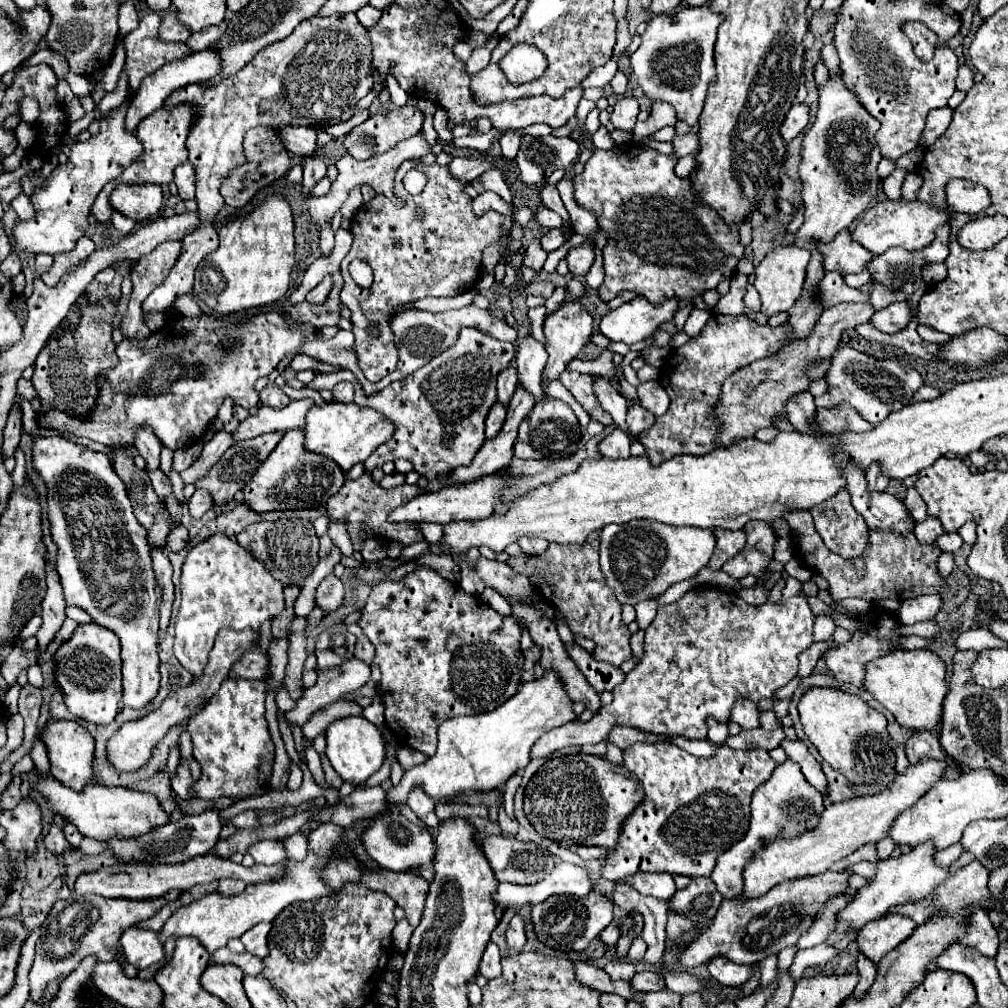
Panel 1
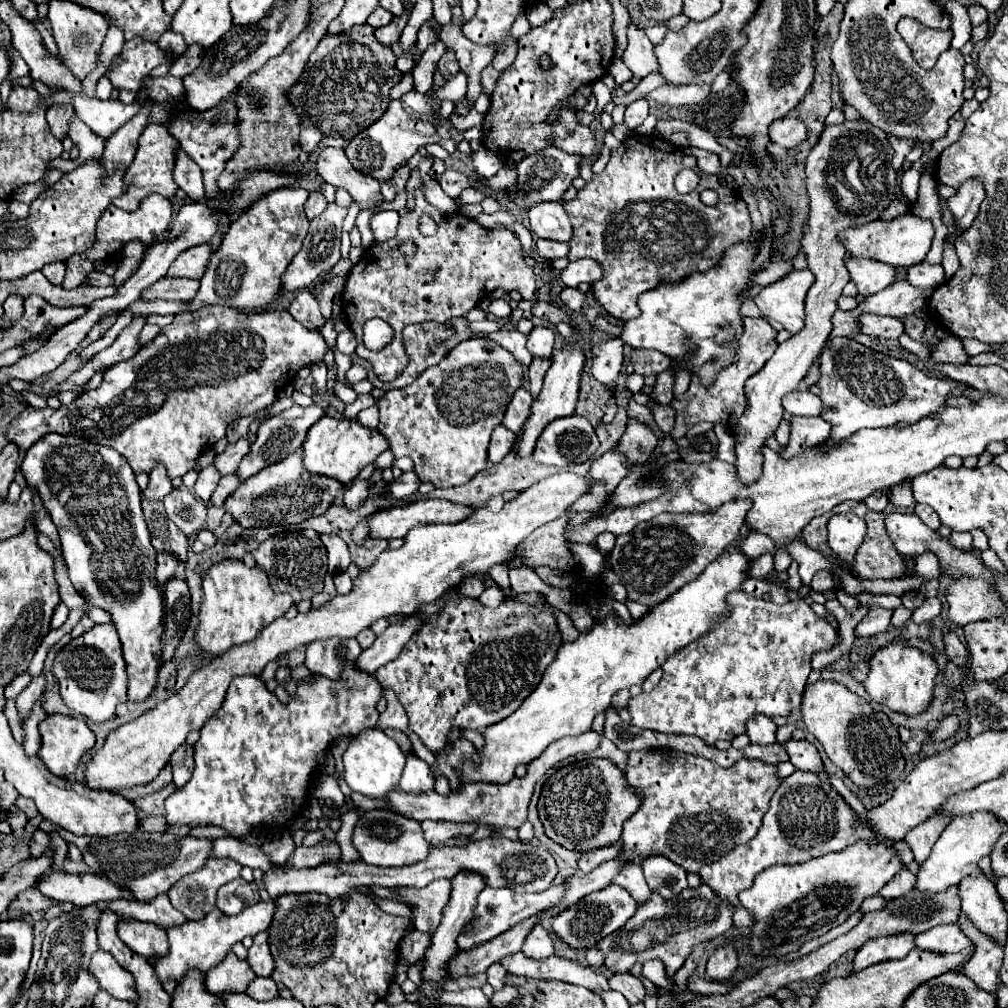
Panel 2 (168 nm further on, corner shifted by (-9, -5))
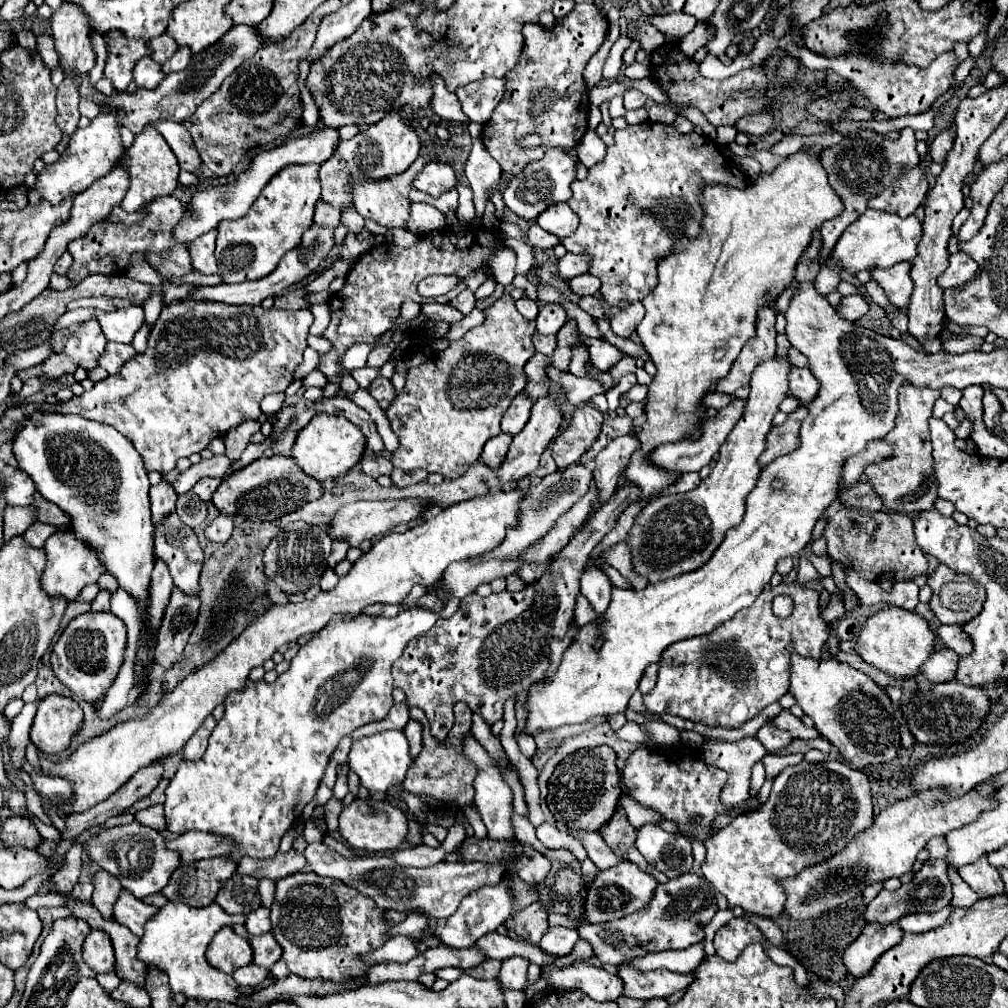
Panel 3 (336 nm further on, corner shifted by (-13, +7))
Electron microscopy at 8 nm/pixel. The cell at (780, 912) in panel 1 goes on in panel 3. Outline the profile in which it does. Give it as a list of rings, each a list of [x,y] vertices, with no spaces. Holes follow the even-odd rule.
[[[970,789],[958,799],[938,799],[938,791],[922,791],[922,795],[914,795],[886,807],[878,817],[874,817],[872,827],[858,833],[846,849],[820,865],[806,867],[796,879],[786,879],[786,913],[798,921],[812,919],[826,909],[846,903],[876,881],[904,875],[912,869],[918,851],[934,835],[946,835],[946,831],[972,823],[986,807],[990,807],[990,803],[994,803],[994,793],[980,795],[976,789]]]

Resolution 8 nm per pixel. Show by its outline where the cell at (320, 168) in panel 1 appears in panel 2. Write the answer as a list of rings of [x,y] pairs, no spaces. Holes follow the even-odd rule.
[[[312,191],[304,207],[306,207],[306,217],[308,219],[314,219],[316,215],[320,215],[326,209],[326,199],[324,199],[322,191]]]

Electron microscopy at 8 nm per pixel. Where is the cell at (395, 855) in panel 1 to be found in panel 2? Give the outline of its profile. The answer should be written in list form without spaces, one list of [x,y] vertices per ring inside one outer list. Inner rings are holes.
[[[382,809],[360,813],[360,821],[354,829],[352,841],[360,853],[360,859],[370,865],[378,865],[378,867],[412,865],[412,863],[418,863],[420,859],[426,859],[432,849],[432,845],[424,839],[424,833],[418,821],[404,819],[402,815],[382,811]]]

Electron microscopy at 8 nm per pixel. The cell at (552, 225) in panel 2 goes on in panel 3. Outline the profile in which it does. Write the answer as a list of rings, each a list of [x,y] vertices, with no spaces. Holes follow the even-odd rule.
[[[558,203],[550,205],[536,221],[544,231],[556,235],[558,239],[568,237],[570,233],[576,231],[578,227],[578,217],[576,213],[568,207],[568,203]]]

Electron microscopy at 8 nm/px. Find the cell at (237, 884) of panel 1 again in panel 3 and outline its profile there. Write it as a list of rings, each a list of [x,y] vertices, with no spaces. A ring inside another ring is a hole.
[[[232,875],[222,885],[214,901],[230,915],[246,915],[248,911],[254,911],[256,907],[260,907],[258,881],[252,877]]]

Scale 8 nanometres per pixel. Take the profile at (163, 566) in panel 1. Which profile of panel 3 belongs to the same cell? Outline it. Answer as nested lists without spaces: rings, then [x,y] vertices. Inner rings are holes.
[[[178,589],[172,591],[154,647],[154,661],[164,669],[170,669],[180,659],[188,643],[188,637],[194,629],[198,607],[200,607],[198,597],[188,597],[184,591]]]

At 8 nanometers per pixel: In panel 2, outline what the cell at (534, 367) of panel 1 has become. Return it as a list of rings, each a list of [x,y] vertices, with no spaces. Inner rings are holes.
[[[534,327],[532,333],[528,335],[528,345],[526,347],[534,357],[550,359],[554,343],[556,343],[556,335],[550,327]]]

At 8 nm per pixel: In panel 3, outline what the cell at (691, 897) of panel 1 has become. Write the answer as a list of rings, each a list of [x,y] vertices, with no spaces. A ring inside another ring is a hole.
[[[686,873],[678,879],[670,879],[664,885],[658,885],[652,901],[634,915],[626,919],[614,919],[610,923],[582,923],[578,927],[580,939],[590,943],[594,957],[602,963],[620,965],[632,957],[644,957],[646,953],[666,951],[666,949],[686,949],[704,939],[704,927],[716,915],[718,905],[714,889],[710,883],[702,881],[696,873]]]

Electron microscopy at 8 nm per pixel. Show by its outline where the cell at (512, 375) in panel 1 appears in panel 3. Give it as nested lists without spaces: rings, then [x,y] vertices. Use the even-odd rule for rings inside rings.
[[[518,395],[510,409],[504,413],[502,417],[502,431],[508,435],[518,435],[522,431],[522,427],[528,423],[530,419],[530,409],[532,409],[532,401],[526,399],[526,395]]]

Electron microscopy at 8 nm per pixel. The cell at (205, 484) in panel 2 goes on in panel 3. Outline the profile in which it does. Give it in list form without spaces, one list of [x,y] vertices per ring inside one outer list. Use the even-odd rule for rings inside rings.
[[[210,477],[210,479],[202,479],[202,481],[198,481],[198,483],[192,487],[192,493],[198,495],[198,497],[206,503],[206,501],[212,499],[212,493],[216,491],[218,485],[220,485],[220,479],[214,479],[214,477]]]

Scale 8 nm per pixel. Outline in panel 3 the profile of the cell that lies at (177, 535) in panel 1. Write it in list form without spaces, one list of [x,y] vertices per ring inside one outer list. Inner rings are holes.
[[[218,515],[206,529],[206,537],[210,541],[218,541],[218,543],[226,543],[230,537],[232,537],[232,529],[234,529],[234,521],[232,517],[224,517],[224,515]]]

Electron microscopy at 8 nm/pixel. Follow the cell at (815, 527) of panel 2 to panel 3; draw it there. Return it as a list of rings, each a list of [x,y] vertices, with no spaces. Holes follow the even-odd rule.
[[[838,499],[826,509],[828,525],[824,537],[828,541],[828,555],[850,569],[854,569],[866,581],[906,581],[928,573],[928,561],[922,549],[914,543],[914,523],[908,515],[898,515],[894,511],[862,513],[844,507]]]

